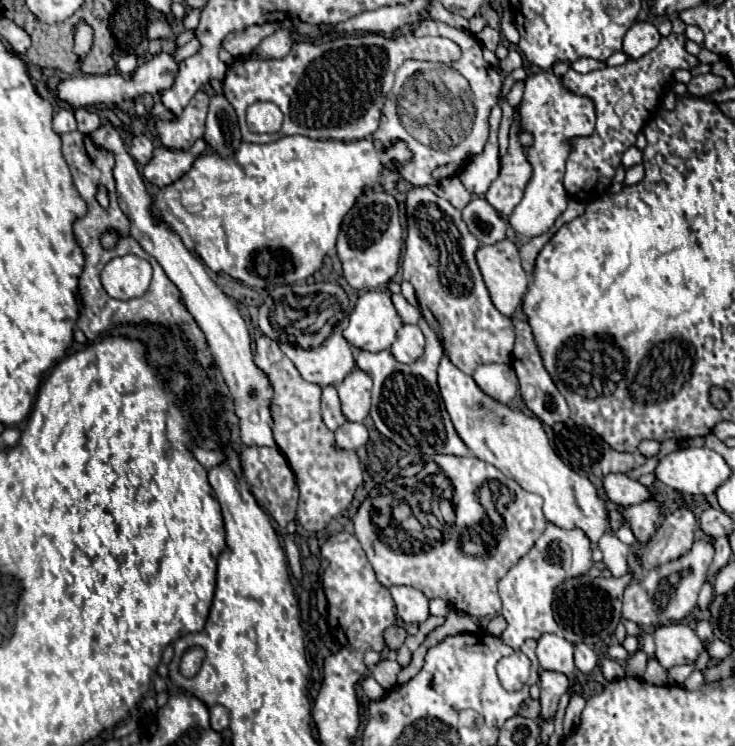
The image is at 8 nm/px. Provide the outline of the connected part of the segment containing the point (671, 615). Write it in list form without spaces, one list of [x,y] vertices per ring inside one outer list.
[[[701,538],[699,542],[693,544],[693,548],[685,556],[679,556],[677,560],[671,560],[661,568],[649,570],[639,584],[629,584],[625,588],[623,616],[643,626],[663,626],[663,624],[671,624],[687,618],[697,606],[697,596],[701,586],[705,584],[707,570],[713,562],[713,554],[715,554],[715,548],[711,540]]]

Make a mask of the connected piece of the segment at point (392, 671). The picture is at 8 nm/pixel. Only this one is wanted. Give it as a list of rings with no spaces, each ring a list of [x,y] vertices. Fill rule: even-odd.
[[[381,660],[375,670],[371,672],[373,678],[385,688],[393,688],[397,684],[397,672],[399,672],[399,664],[397,662],[391,662],[391,660]]]

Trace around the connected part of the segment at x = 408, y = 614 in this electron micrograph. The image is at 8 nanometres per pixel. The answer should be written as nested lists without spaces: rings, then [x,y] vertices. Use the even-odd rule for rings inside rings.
[[[393,586],[389,588],[397,606],[397,614],[407,624],[421,624],[429,616],[429,600],[423,592],[409,586]]]

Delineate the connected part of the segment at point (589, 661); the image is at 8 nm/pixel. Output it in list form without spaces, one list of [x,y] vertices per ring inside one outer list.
[[[575,644],[575,666],[581,672],[591,672],[597,666],[597,654],[587,644]]]

